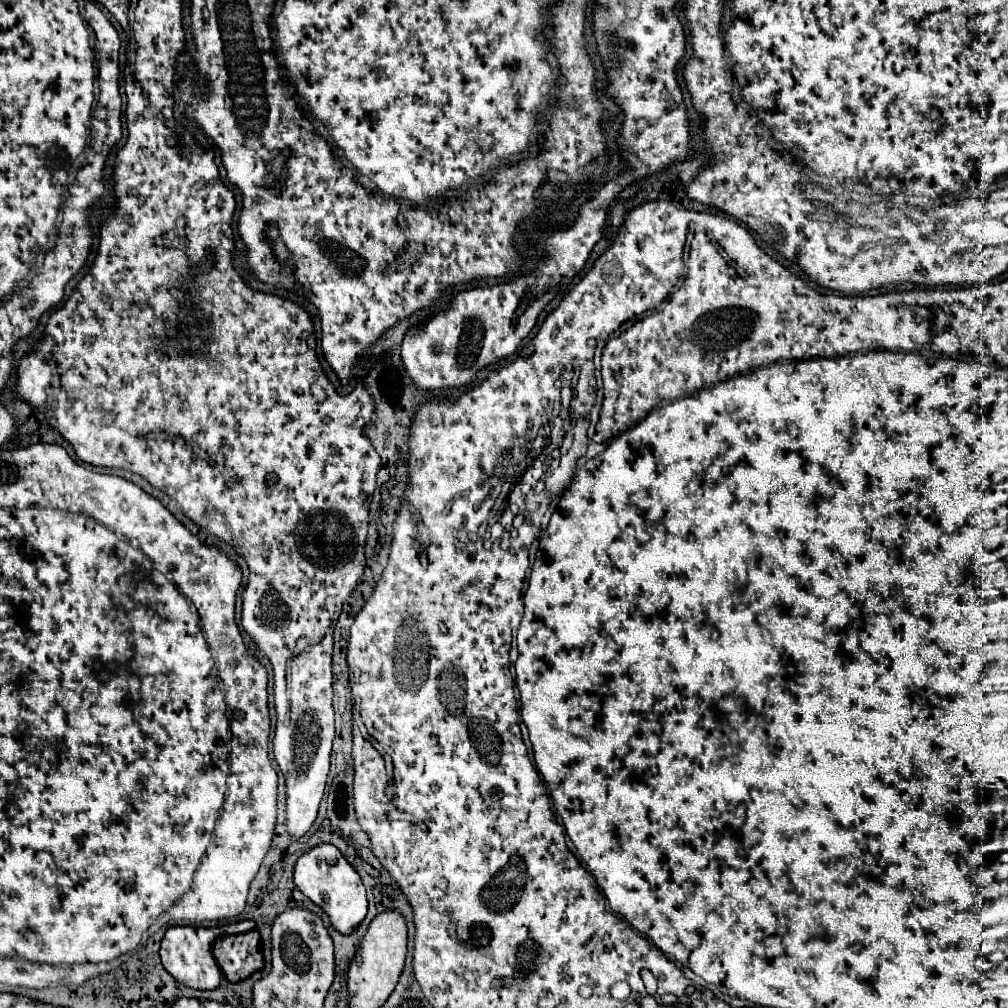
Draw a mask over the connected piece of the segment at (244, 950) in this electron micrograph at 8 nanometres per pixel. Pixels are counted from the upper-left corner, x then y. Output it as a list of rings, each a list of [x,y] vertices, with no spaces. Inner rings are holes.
[[[257,930],[235,936],[221,936],[213,944],[213,956],[229,982],[245,980],[247,976],[263,968]]]

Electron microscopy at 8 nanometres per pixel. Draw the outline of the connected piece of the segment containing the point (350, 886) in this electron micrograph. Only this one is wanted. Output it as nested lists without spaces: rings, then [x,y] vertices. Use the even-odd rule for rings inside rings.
[[[319,844],[297,860],[295,884],[309,900],[313,900],[329,914],[331,924],[341,934],[353,932],[367,914],[367,896],[365,896],[365,886],[361,882],[361,876],[333,844]]]

